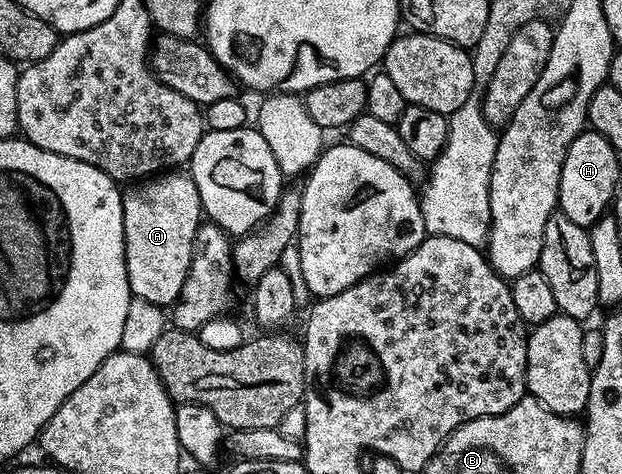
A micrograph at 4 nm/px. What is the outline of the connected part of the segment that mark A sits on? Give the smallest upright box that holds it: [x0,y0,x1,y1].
[122,171,202,307]

